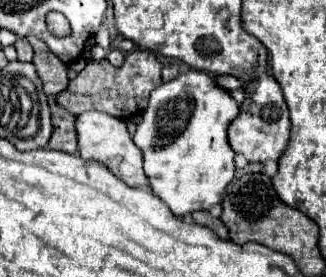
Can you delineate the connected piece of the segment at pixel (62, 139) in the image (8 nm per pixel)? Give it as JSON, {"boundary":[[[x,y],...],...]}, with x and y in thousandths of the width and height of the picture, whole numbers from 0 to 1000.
{"boundary":[[[150,354],[150,383],[156,383],[156,426],[163,426],[163,484],[150,505],[150,534],[236,556],[230,419],[218,419],[212,404],[193,404],[193,390],[169,375],[169,354]]]}

